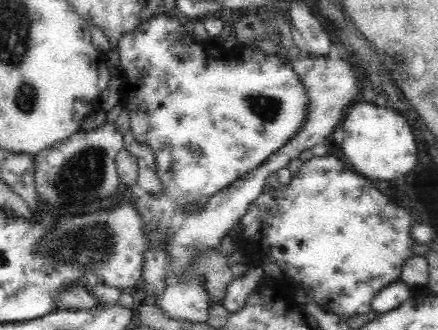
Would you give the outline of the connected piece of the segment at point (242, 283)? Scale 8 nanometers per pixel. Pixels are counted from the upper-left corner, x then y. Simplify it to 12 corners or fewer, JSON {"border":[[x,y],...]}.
{"border":[[248,266],[233,276],[218,304],[230,314],[244,309],[264,274],[261,266]]}

